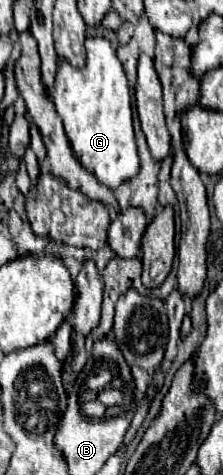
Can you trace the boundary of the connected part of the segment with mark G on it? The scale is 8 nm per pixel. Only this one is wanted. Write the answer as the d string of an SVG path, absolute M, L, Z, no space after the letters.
M88 37L86 39L86 65L82 69L74 69L68 61L58 63L56 83L52 87L52 101L56 105L58 115L64 121L66 137L70 141L70 147L74 149L74 155L78 157L80 165L84 169L90 169L102 185L116 189L122 181L128 181L140 173L140 157L136 151L136 139L132 129L132 97L126 81L126 73L122 69L122 63L116 57L116 51L110 47L108 39L104 37Z

